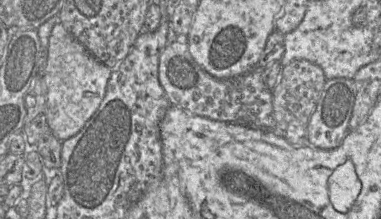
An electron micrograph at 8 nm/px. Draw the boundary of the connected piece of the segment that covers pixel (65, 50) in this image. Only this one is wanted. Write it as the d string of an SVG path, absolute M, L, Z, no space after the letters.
M60 22L54 25L43 77L47 89L47 123L55 138L62 142L81 131L99 108L111 72L111 68L97 60Z

